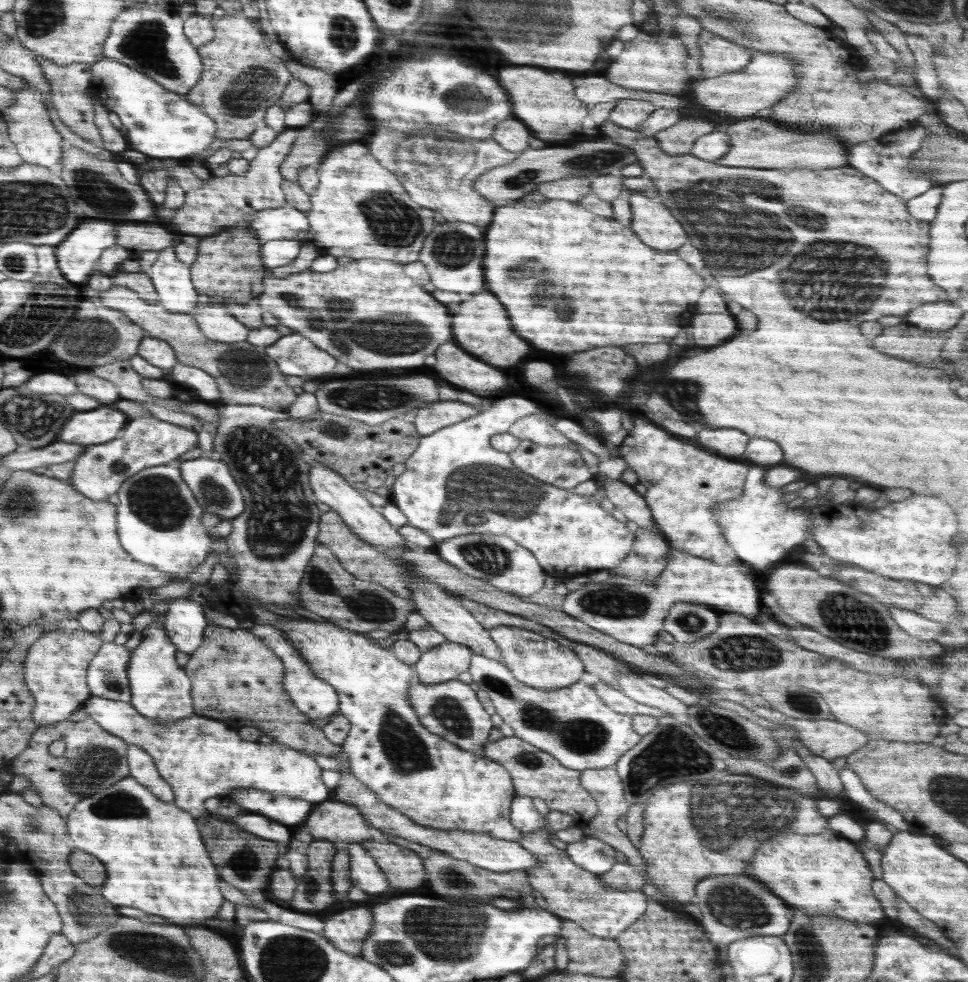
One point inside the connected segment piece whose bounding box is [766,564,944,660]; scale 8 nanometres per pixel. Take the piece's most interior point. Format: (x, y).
(844, 614)

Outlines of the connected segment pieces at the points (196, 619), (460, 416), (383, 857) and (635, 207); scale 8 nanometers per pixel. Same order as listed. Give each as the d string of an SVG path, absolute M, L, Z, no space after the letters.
M185 597L170 600L170 609L165 614L163 625L170 642L180 652L189 655L200 646L208 625L203 607Z
M438 401L419 409L413 425L420 437L438 432L441 428L478 414L479 408L461 401Z
M366 840L361 844L376 860L392 890L412 890L426 882L422 858L416 852L402 848L397 841Z
M629 191L628 200L632 210L630 230L634 230L644 244L666 252L686 242L686 232L664 203L638 191Z

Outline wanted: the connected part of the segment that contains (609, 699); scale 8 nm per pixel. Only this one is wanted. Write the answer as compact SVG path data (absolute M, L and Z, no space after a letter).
M599 681L592 684L596 694L612 709L620 714L627 714L628 716L634 716L636 714L648 714L655 717L664 717L666 712L653 706L646 704L640 704L635 700L632 700L629 696L626 696L618 687L606 684Z

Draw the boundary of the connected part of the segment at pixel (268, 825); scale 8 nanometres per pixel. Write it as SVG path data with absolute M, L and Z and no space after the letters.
M248 813L236 817L234 820L238 824L238 828L242 828L245 832L252 832L255 836L265 840L272 840L276 844L286 844L290 841L290 834L293 830L288 830L288 826L278 824L274 819L257 813Z

